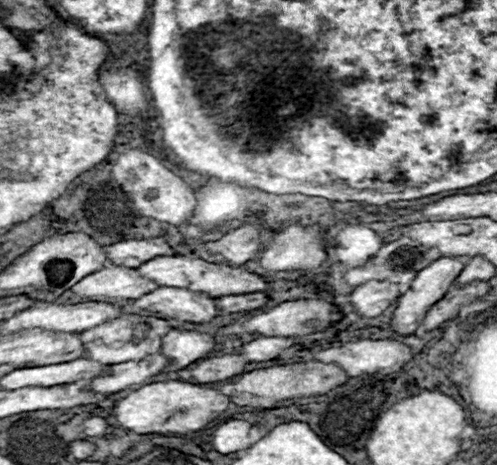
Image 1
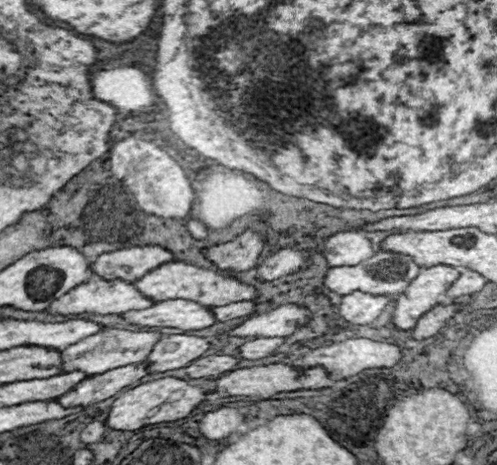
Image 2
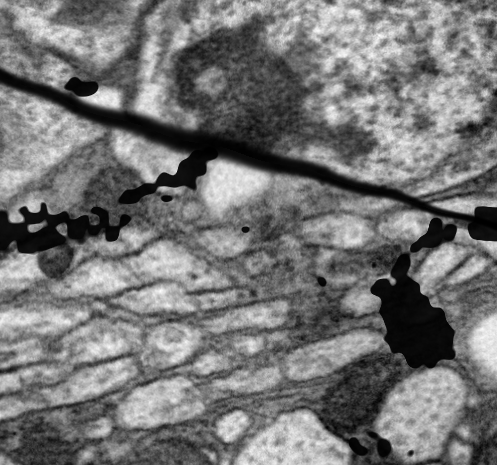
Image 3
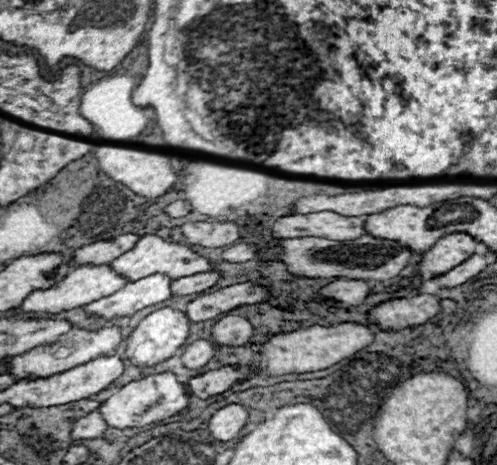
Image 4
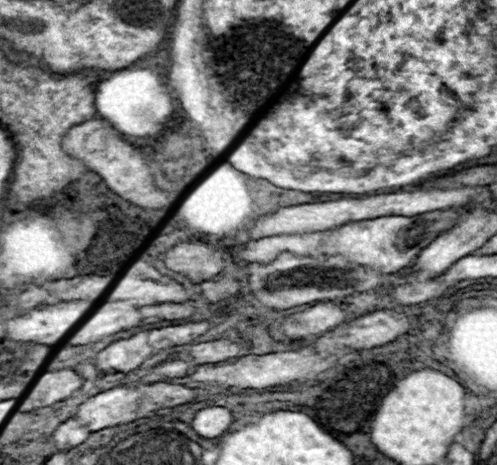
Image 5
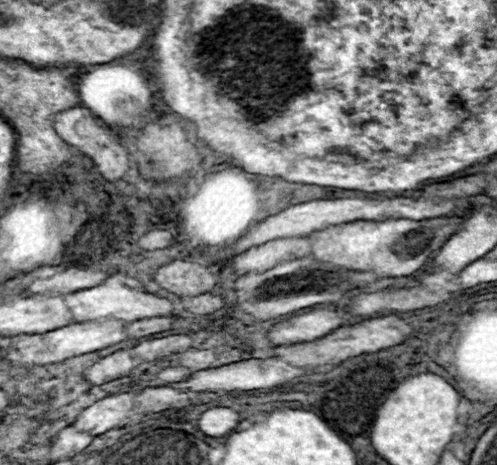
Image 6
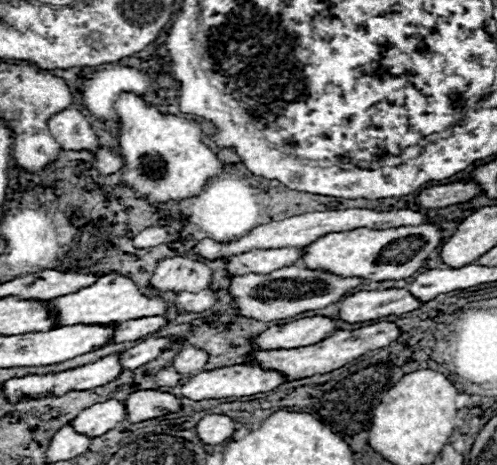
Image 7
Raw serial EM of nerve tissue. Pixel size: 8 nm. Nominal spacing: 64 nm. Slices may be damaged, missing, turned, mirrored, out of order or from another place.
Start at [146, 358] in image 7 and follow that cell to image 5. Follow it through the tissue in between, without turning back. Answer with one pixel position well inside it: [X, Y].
[175, 335]

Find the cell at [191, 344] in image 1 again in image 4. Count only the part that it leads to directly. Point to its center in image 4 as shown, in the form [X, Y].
[167, 330]

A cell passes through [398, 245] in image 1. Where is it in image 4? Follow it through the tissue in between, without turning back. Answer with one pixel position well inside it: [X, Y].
[366, 258]

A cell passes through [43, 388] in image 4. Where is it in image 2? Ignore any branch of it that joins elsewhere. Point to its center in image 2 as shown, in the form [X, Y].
[98, 389]

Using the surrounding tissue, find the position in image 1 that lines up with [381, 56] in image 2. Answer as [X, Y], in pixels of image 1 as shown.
[381, 61]

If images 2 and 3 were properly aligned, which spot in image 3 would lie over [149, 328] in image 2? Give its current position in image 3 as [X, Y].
[150, 311]

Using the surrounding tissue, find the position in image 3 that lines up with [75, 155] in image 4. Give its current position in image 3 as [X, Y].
[79, 142]

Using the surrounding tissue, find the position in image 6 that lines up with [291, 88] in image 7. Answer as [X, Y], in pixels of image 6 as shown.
[292, 83]

